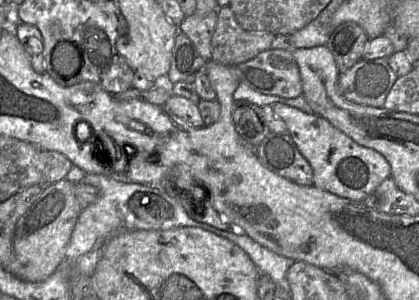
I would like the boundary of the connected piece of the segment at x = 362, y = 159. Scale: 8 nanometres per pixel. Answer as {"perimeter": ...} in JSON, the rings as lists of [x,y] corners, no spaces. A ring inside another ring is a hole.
{"perimeter":[[[282,103],[269,106],[275,115],[286,123],[287,133],[311,165],[315,187],[344,199],[362,202],[391,176],[391,166],[383,155],[357,144],[325,118]]]}

